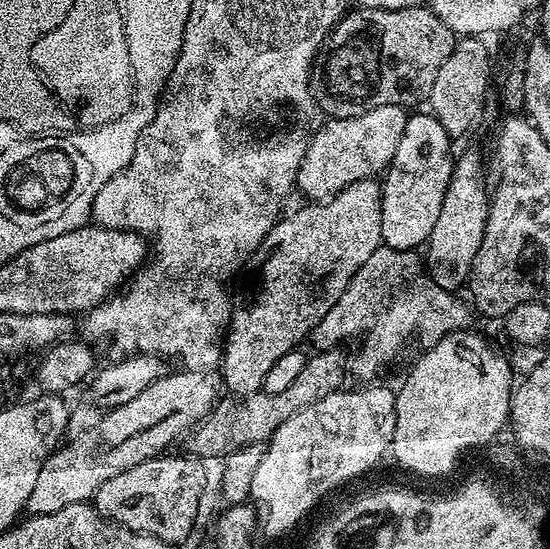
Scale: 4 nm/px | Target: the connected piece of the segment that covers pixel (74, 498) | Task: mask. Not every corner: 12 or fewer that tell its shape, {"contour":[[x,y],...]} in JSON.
{"contour":[[211,371],[164,373],[48,454],[25,511],[94,500],[216,405]]}

